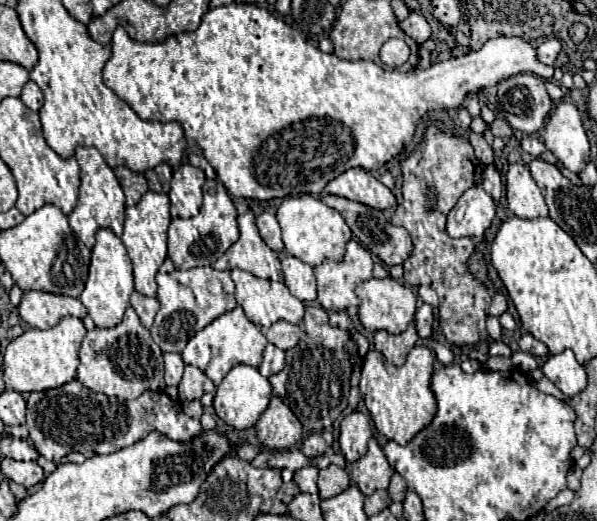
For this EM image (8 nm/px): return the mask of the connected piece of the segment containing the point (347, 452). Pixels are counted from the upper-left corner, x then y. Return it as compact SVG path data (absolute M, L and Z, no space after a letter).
M355 411L347 415L341 421L341 435L339 435L339 445L341 453L345 455L347 463L357 461L367 453L367 441L371 439L371 421L367 415Z

